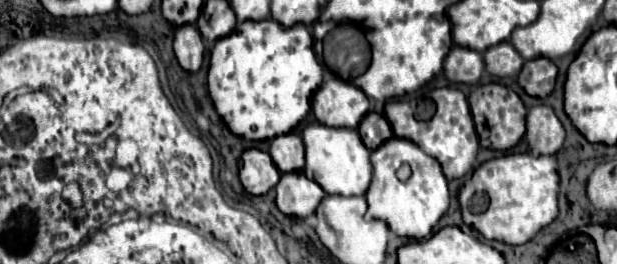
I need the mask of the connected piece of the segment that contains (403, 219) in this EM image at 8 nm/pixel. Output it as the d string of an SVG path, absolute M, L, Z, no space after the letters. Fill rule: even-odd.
M391 138L385 144L381 144L381 148L371 152L371 164L373 164L373 180L365 194L367 204L369 204L365 218L385 220L397 236L407 236L407 238L429 236L433 226L439 222L439 218L449 208L447 180L441 172L441 166L437 164L437 160L433 160L429 154L425 154L421 150L421 146L417 146L409 140ZM401 164L409 164L413 170L413 174L407 182L401 182L395 176L395 170Z

